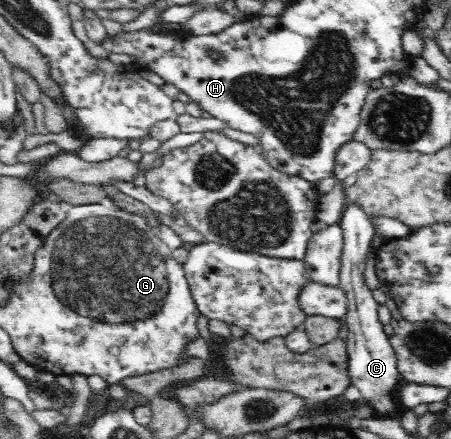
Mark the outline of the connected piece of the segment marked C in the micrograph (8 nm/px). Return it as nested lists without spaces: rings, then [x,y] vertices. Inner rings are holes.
[[[348,203],[339,221],[343,228],[343,253],[340,261],[339,283],[346,293],[348,310],[342,320],[348,327],[346,338],[347,371],[352,384],[361,392],[361,401],[369,406],[376,417],[390,418],[403,413],[398,401],[398,388],[405,383],[397,367],[397,354],[391,345],[389,335],[383,331],[383,322],[377,314],[377,301],[369,285],[365,283],[365,258],[370,251],[369,243],[374,236],[372,221],[360,207]]]

